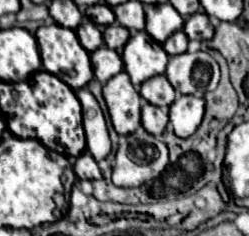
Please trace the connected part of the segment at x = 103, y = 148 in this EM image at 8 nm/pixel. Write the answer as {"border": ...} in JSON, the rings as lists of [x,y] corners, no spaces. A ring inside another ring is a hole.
{"border":[[[87,87],[77,91],[77,99],[81,101],[81,107],[83,107],[83,127],[87,137],[87,149],[91,151],[95,161],[101,161],[111,151],[111,141],[109,141],[103,111]]]}

